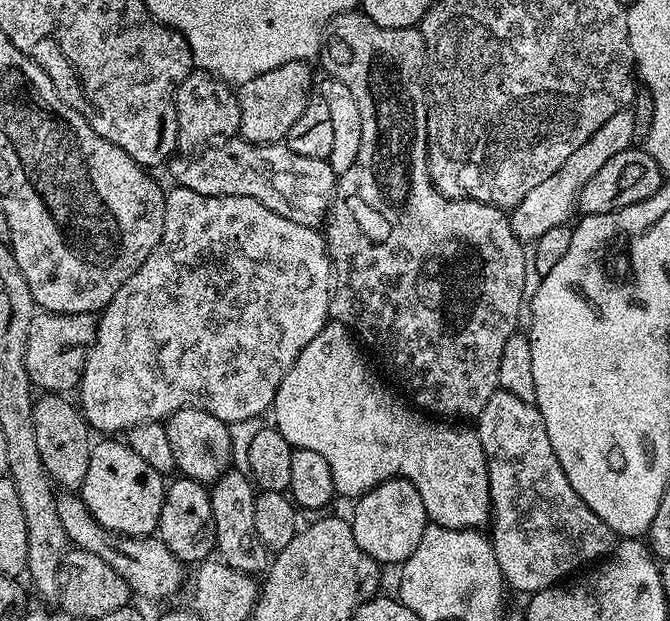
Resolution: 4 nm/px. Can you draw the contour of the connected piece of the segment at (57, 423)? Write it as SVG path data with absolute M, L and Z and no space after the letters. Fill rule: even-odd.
M44 394L33 403L34 412L34 433L37 439L38 451L41 455L42 466L48 472L48 475L57 485L59 483L64 490L79 490L84 485L86 470L90 470L90 454L92 453L93 437L90 438L90 429L88 421L85 420L83 412L75 403L72 404L60 394Z

